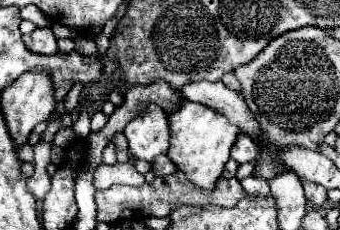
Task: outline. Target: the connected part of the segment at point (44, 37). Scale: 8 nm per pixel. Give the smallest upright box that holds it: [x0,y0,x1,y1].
[23,28,57,54]

